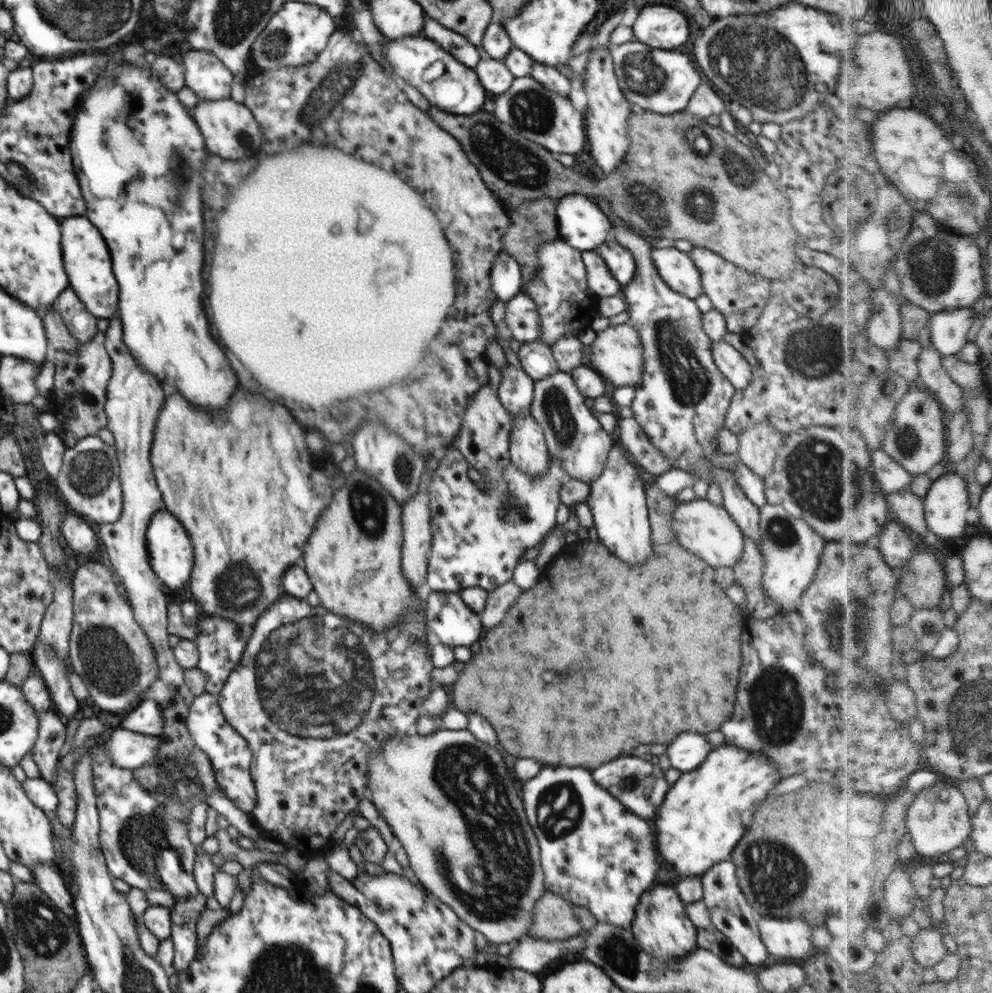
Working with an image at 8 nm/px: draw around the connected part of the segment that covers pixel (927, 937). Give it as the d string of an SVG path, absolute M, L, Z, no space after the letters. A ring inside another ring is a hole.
M940 928L922 929L913 944L915 958L924 968L938 966L948 955L944 944L944 933Z

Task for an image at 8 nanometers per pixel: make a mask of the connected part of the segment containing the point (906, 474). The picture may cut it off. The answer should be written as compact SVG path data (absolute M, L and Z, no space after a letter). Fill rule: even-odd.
M879 448L873 453L875 477L881 482L887 495L910 488L914 474L900 464L886 449Z

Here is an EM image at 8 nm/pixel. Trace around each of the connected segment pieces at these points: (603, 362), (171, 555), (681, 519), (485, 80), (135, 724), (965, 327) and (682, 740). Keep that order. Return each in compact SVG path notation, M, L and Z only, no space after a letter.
M630 323L609 326L596 332L592 345L590 364L601 376L619 386L636 386L642 380L643 373L643 348L638 331Z
M164 509L157 510L150 519L146 534L146 544L150 559L150 566L156 576L168 588L186 586L190 580L193 569L193 546L182 523L171 513Z
M707 499L679 501L671 516L673 516L671 527L674 529L676 541L679 541L681 548L687 549L714 568L720 565L733 568L737 564L743 553L744 534L724 507L714 505Z
M481 58L474 72L491 97L505 93L515 79L503 61L496 59Z
M149 698L123 714L126 716L120 715L116 720L118 726L148 736L158 736L165 721L159 704Z
M974 308L934 314L930 324L932 345L944 357L959 354L970 342L968 334L976 322L976 317Z
M682 732L678 734L678 738L672 740L672 744L668 744L665 753L668 755L672 768L677 768L683 773L690 773L706 761L713 749L704 736L694 732Z

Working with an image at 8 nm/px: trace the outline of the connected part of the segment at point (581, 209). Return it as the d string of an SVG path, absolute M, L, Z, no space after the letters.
M571 194L557 200L556 218L559 237L582 253L612 237L612 224L588 196Z

